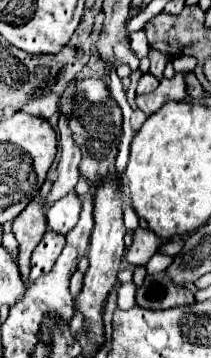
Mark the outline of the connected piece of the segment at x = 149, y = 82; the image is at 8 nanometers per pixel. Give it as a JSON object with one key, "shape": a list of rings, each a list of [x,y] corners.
{"shape":[[[148,72],[148,74],[142,74],[142,78],[140,78],[140,82],[138,82],[138,88],[136,88],[136,94],[140,96],[140,94],[150,94],[152,90],[156,90],[156,86],[158,86],[158,80]]]}

